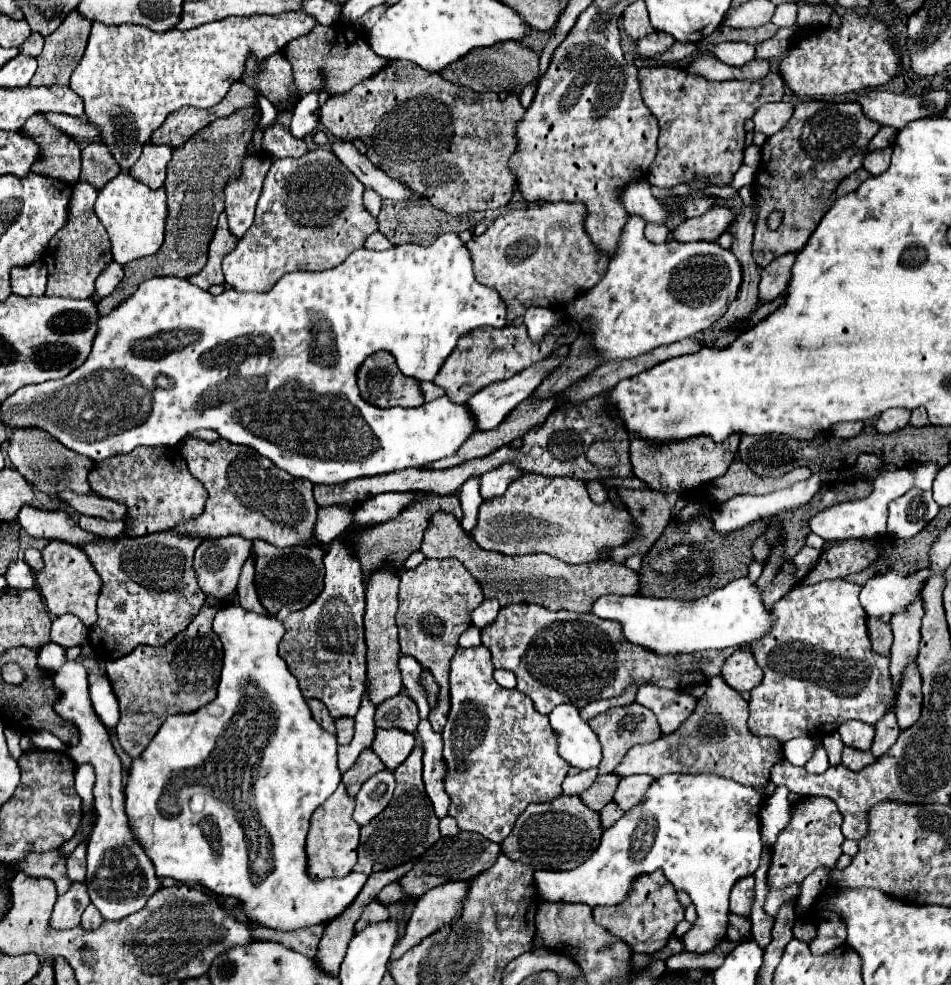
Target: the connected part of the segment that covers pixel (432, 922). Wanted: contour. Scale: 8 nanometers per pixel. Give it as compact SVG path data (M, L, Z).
M450 882L432 888L430 892L420 896L414 904L414 912L406 924L406 930L396 942L388 962L392 964L400 956L404 956L404 952L408 952L412 946L420 944L422 938L436 932L442 924L452 922L462 908L460 902L466 896L468 886L470 882Z

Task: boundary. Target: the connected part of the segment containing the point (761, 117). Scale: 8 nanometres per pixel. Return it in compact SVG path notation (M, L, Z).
M776 102L776 104L764 104L758 108L758 112L754 114L754 130L762 132L766 136L776 134L778 130L782 130L790 116L792 116L794 106L786 104L786 102Z

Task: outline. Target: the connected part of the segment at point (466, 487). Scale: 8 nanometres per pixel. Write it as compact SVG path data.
M479 478L468 479L467 483L464 483L460 489L459 498L464 512L461 525L466 532L470 532L476 525L478 508L483 502L480 495Z

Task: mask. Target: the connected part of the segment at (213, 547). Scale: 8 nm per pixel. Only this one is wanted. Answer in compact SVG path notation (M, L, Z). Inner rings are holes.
M224 536L220 540L202 540L202 544L196 548L194 556L194 570L200 584L200 590L206 596L212 596L216 600L226 600L236 592L236 584L240 578L242 564L252 552L252 542L244 540L242 536Z

